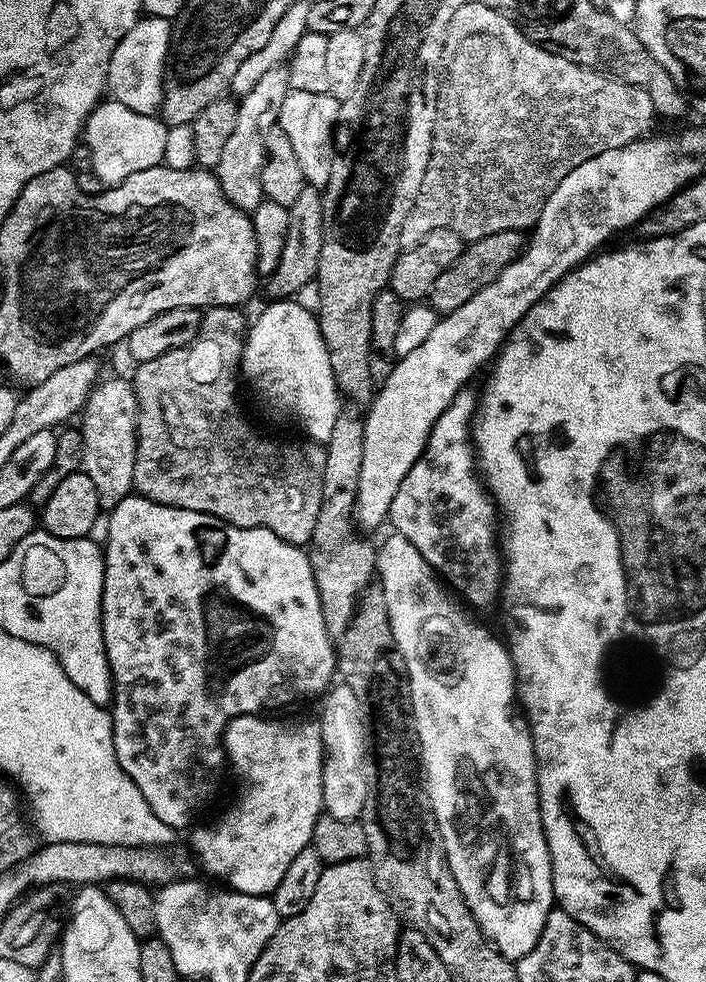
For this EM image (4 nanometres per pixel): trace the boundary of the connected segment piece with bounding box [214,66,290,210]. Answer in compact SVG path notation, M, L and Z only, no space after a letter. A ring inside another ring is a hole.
M281 66L274 70L266 70L254 90L239 97L236 109L238 110L238 123L235 124L226 147L222 153L222 162L218 162L215 174L220 180L222 190L228 201L234 206L251 210L260 205L265 199L262 190L262 166L266 156L265 138L271 128L277 127L282 110L282 102L286 102L290 85L288 83L288 69Z

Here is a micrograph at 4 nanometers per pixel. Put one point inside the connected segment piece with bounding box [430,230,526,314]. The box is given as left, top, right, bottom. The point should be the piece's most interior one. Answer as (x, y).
(483, 259)

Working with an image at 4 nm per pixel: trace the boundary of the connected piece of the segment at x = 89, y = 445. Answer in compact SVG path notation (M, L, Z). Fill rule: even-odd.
M116 376L113 380L101 379L88 393L84 402L82 415L78 420L80 437L82 438L82 470L94 482L94 490L98 490L98 502L101 509L111 510L118 506L133 491L134 462L136 461L136 395L132 389L131 379Z

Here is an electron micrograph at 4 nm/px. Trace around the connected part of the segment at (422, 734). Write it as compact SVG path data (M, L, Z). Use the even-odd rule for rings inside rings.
M393 531L384 541L379 541L376 566L378 569L378 582L383 586L386 594L386 610L390 610L392 640L402 654L404 665L408 671L414 726L418 730L418 742L420 743L422 780L428 790L430 806L434 810L434 818L440 831L440 843L444 850L444 856L454 874L454 882L458 882L458 890L462 894L466 906L470 906L470 914L474 914L478 926L484 931L485 938L507 960L518 961L526 954L530 954L530 950L534 950L534 946L544 929L546 918L554 910L554 897L552 895L552 859L548 853L548 843L544 837L544 827L540 821L536 755L534 754L532 734L528 730L528 725L518 715L518 689L511 651L506 647L505 641L503 644L490 629L483 628L471 616L473 613L453 595L449 585L428 565L426 558L422 558L422 554L418 554L418 550L411 544L410 538L402 538L402 534Z

